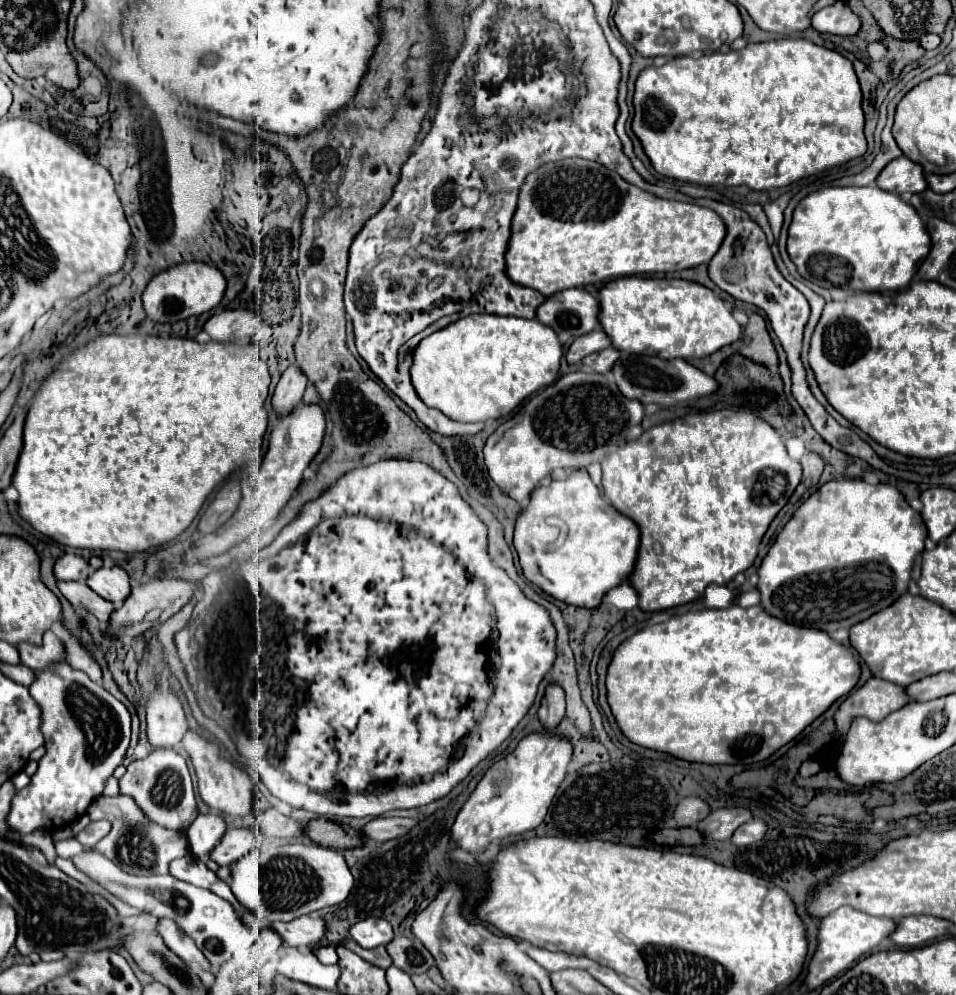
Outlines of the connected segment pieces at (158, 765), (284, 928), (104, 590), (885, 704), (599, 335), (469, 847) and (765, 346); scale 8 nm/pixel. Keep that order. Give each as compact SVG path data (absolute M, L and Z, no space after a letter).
M154 749L146 759L132 761L120 779L120 791L132 795L146 819L172 831L186 831L198 815L186 759L172 749Z
M302 915L302 917L288 921L288 923L280 923L280 921L266 923L264 921L262 925L274 927L282 935L284 945L298 947L298 949L314 945L320 939L324 939L324 935L326 935L326 921L322 917L316 917L316 915Z
M100 567L92 575L88 575L86 583L94 593L114 603L116 607L122 605L130 595L128 573L122 567Z
M868 679L864 687L850 693L838 707L834 721L838 731L846 733L850 721L858 715L868 717L872 721L882 721L892 711L904 707L910 699L906 699L904 687L888 683L884 679Z
M598 327L598 329L594 329L594 331L590 331L590 333L580 335L578 339L574 339L574 343L570 345L570 349L568 349L568 353L566 353L566 361L568 361L570 365L580 363L582 357L586 357L586 355L590 355L590 353L596 353L596 351L600 351L600 349L606 349L606 347L610 347L610 339L608 339L606 333Z
M536 733L524 737L510 755L486 771L484 779L464 803L454 827L450 829L450 845L470 853L476 861L480 861L482 853L492 841L518 837L536 829L544 821L550 801L566 775L570 755L570 743L556 735Z
M752 313L748 317L748 323L744 325L744 337L736 343L736 349L754 363L760 363L764 367L778 367L776 349L766 331L766 323L758 313Z

